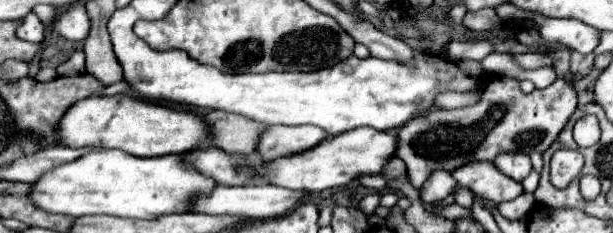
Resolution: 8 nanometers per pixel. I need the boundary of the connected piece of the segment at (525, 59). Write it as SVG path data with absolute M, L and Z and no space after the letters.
M528 52L528 54L516 54L514 60L524 68L524 70L536 70L540 66L548 66L552 60L548 56L538 56L534 52Z

